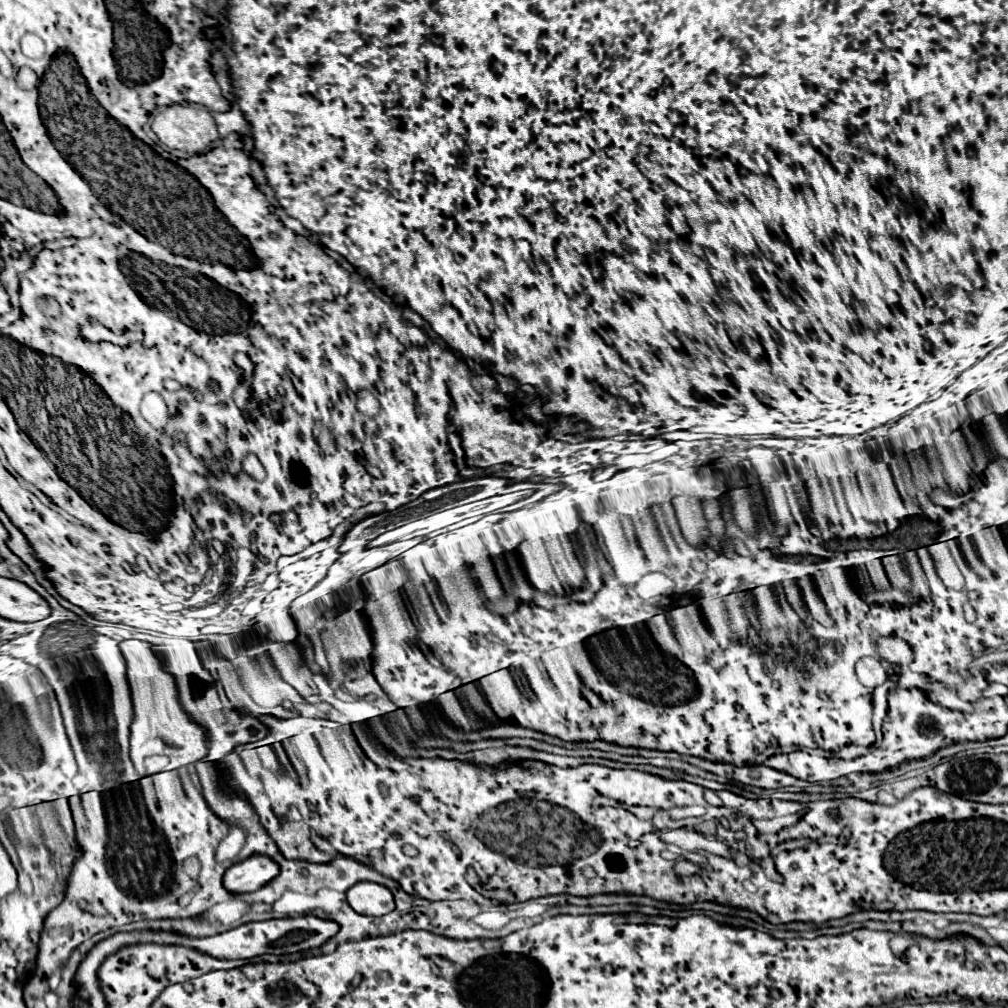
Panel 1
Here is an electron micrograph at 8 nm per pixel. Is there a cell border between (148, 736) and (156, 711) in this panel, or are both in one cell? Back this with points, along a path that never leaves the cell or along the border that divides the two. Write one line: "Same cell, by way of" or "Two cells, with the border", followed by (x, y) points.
Same cell, by way of (153, 725)

